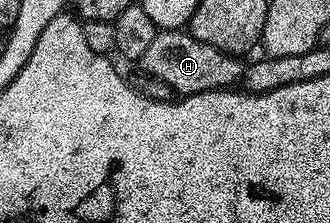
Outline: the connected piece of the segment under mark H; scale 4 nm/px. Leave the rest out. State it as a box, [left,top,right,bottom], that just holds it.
[138,29,245,95]

